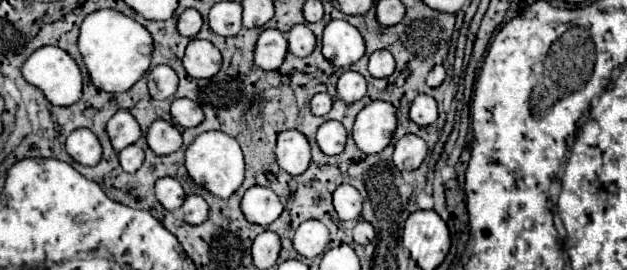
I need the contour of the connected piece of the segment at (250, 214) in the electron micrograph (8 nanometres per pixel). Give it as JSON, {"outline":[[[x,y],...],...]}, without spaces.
{"outline":[[[251,186],[243,194],[241,210],[251,224],[267,226],[279,218],[279,214],[283,212],[283,204],[279,202],[279,196],[271,188]]]}

